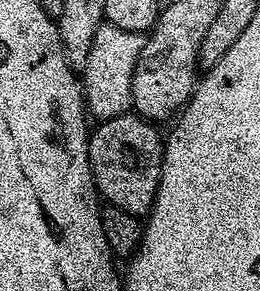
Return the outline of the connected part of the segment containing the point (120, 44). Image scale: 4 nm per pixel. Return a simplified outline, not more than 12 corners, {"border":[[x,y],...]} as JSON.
{"border":[[108,24],[83,67],[85,104],[106,122],[130,113],[146,35]]}

